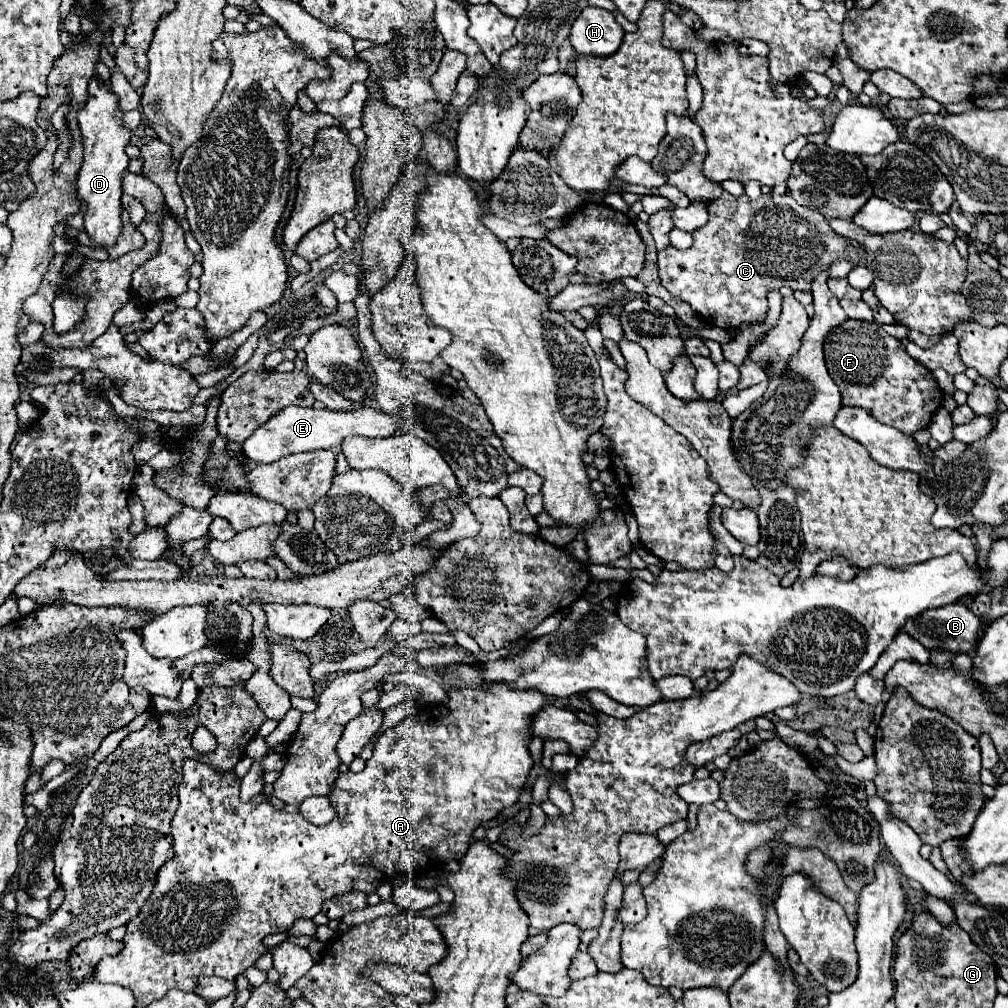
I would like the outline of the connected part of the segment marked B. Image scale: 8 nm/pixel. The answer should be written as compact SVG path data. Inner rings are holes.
M953 602L949 606L941 606L941 608L933 608L927 610L925 614L919 614L917 618L911 618L903 630L907 634L911 634L913 638L917 638L927 650L949 650L949 652L967 652L973 654L977 642L983 636L983 630L989 626L987 620L983 620L981 616L975 616L967 606Z

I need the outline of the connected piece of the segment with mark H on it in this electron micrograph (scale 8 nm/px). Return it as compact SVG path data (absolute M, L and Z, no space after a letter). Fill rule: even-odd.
M587 6L573 22L569 40L577 54L609 56L621 46L623 34L623 28L611 12Z

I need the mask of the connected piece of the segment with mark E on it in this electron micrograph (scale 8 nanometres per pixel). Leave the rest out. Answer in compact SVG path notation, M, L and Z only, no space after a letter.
M287 406L269 418L269 422L261 424L245 442L243 454L247 460L259 462L273 462L293 452L311 452L311 450L325 450L325 448L339 448L347 436L367 436L367 438L387 438L393 436L395 430L403 424L403 420L391 418L389 414L381 414L375 408L363 406L351 412L333 412L333 410L315 410L315 408L299 408Z

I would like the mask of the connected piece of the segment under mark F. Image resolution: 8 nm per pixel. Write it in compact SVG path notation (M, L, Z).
M847 320L833 328L825 340L825 362L841 390L843 406L863 408L879 422L907 436L925 430L943 402L943 392L931 370L915 362L901 348L901 342L891 338L877 322Z

